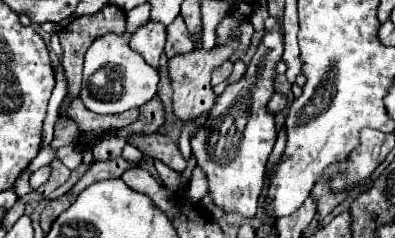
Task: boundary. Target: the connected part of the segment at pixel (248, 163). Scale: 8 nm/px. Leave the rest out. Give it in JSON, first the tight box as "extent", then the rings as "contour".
{"extent":[191,16,283,218],"contour":[[[269,16],[265,20],[265,34],[247,66],[247,72],[241,80],[233,82],[221,96],[217,96],[217,102],[211,108],[205,124],[199,126],[191,138],[193,156],[197,166],[207,176],[209,196],[213,198],[215,206],[227,214],[239,214],[243,218],[255,218],[257,214],[259,196],[265,184],[267,158],[277,140],[275,116],[267,110],[267,104],[275,94],[275,66],[283,56],[281,26],[283,20],[277,16]]]}

